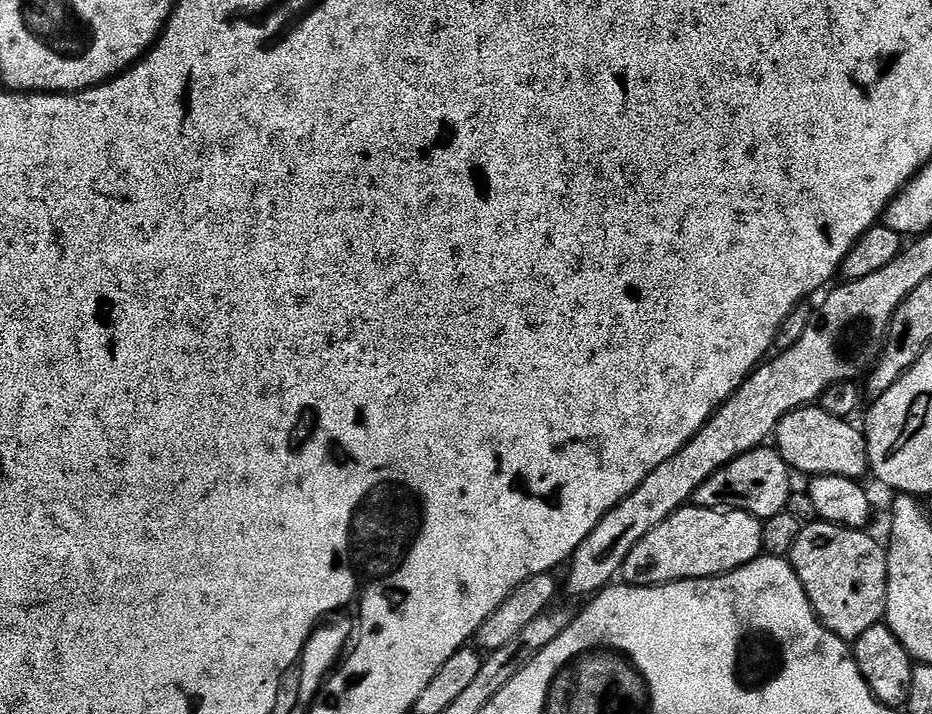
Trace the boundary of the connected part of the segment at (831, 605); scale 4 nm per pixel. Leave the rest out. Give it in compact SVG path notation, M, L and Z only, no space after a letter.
M806 524L800 529L790 557L816 617L845 642L855 642L886 616L888 554L885 545L868 534L840 524Z

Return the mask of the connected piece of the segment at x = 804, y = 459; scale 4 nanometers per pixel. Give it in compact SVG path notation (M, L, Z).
M819 406L795 408L782 418L782 422L778 422L774 447L793 473L805 472L808 478L838 474L842 478L859 481L870 472L868 441L865 433L861 429L859 432L854 425L842 418L834 418L834 414L826 414L826 410Z

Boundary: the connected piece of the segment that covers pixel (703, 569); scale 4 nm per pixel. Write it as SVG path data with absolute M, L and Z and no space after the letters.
M685 506L670 514L666 522L658 522L658 526L654 526L654 530L650 530L650 534L646 534L630 554L626 554L622 580L634 588L655 588L658 584L673 584L679 580L705 580L708 576L724 576L735 568L746 566L763 552L761 521L749 512Z

